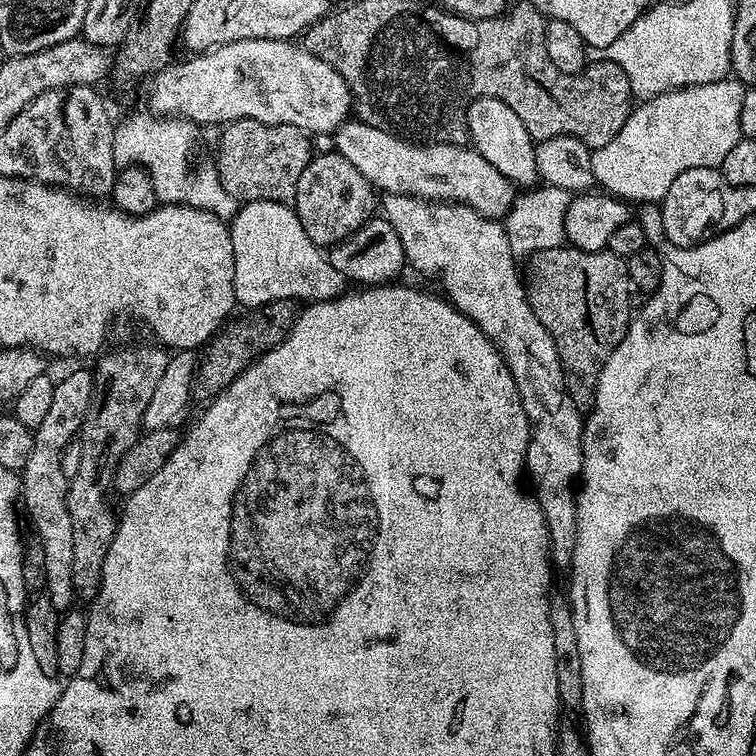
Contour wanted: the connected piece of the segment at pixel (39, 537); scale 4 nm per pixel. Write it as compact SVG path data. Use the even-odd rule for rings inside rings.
M80 368L77 372L68 372L54 383L54 402L50 406L42 426L32 433L33 445L30 458L22 471L22 508L28 511L32 524L36 527L35 539L42 546L46 557L46 595L57 612L63 614L73 607L74 589L72 571L74 570L74 526L70 522L70 506L66 506L68 482L62 474L62 454L68 443L77 439L86 410L90 410L92 397L92 372Z

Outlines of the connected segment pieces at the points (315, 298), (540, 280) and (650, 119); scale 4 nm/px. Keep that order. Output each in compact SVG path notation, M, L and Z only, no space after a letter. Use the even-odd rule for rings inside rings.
M247 201L232 217L229 232L234 248L237 305L251 310L280 300L316 303L330 301L347 291L345 276L331 265L325 251L306 234L291 205Z
M561 246L554 249L546 249L537 252L527 261L528 272L526 268L526 287L528 289L528 301L534 310L534 314L538 314L538 322L542 322L542 326L546 326L546 330L550 334L550 338L554 338L554 346L560 355L560 365L564 367L564 375L568 381L568 393L572 396L574 406L581 410L591 409L594 398L596 397L596 387L598 386L598 374L602 370L602 366L606 362L606 358L618 345L622 342L622 338L628 332L629 323L634 315L634 307L632 308L632 296L630 291L630 283L627 272L628 261L623 256L615 256L610 250L602 252L583 252L571 246Z
M725 78L709 84L695 84L689 88L680 88L676 92L667 92L645 100L633 107L626 118L622 130L606 142L606 146L592 152L593 178L605 193L611 194L625 202L663 201L666 190L670 190L670 182L682 174L682 170L695 168L716 168L722 158L742 137L740 135L740 115L742 114L742 98L746 88L735 78Z

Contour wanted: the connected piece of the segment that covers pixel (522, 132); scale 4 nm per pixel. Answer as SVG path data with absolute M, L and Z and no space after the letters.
M485 96L478 98L468 107L466 122L471 147L482 154L482 158L486 158L486 162L490 162L490 166L494 166L498 174L506 174L506 178L517 186L532 186L537 183L536 144L526 126L522 126L522 118L518 118L518 114L514 114L514 110L506 106L506 102Z

